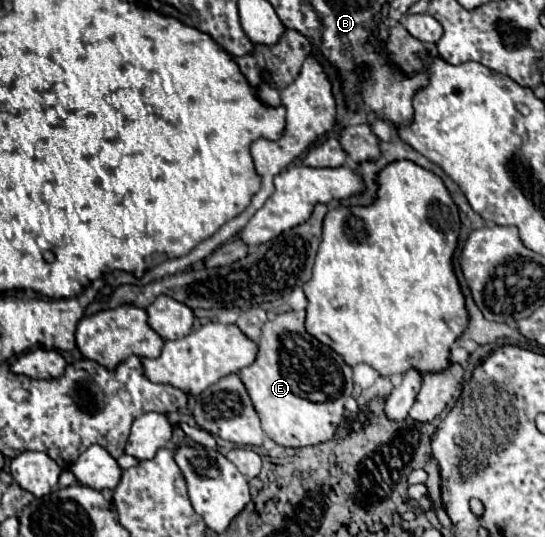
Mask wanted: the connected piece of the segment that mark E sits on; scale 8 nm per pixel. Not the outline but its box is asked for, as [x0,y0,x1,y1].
[239,312,353,446]

